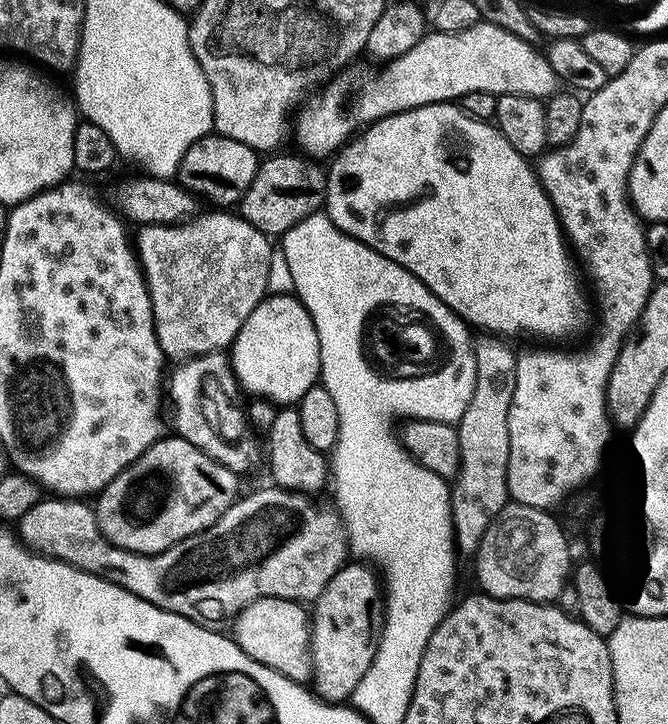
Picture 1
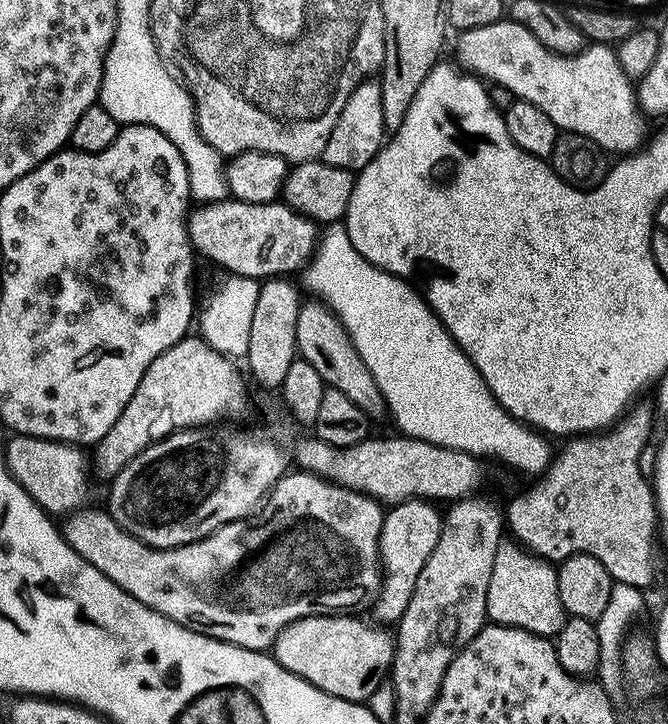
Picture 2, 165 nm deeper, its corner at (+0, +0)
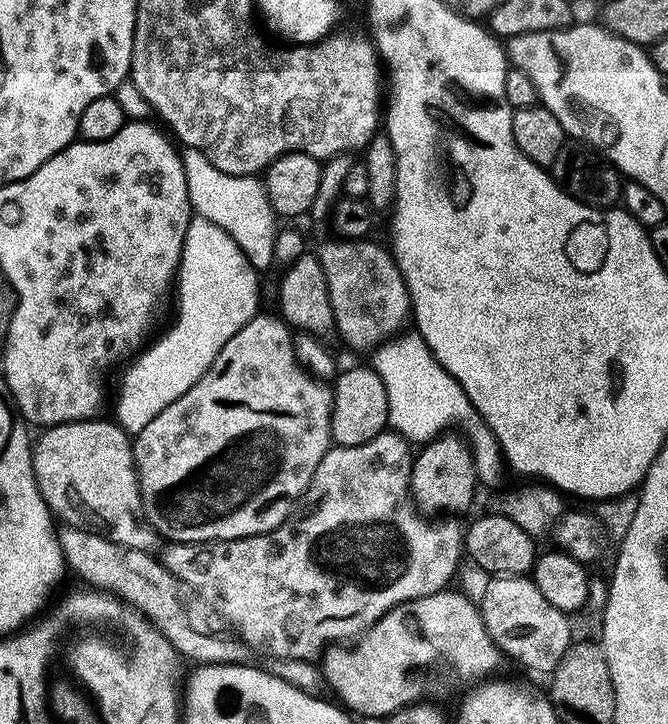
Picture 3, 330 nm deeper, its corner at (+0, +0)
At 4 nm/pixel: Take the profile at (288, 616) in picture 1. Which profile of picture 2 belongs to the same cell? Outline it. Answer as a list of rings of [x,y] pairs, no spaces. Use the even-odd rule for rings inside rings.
[[[304,614],[293,619],[276,636],[276,641],[270,647],[271,655],[275,656],[283,668],[290,670],[290,674],[300,676],[310,682],[318,690],[343,700],[367,702],[376,693],[377,681],[368,680],[372,675],[380,676],[392,667],[392,653],[394,651],[394,636],[387,627],[367,624],[359,620],[356,614]]]

